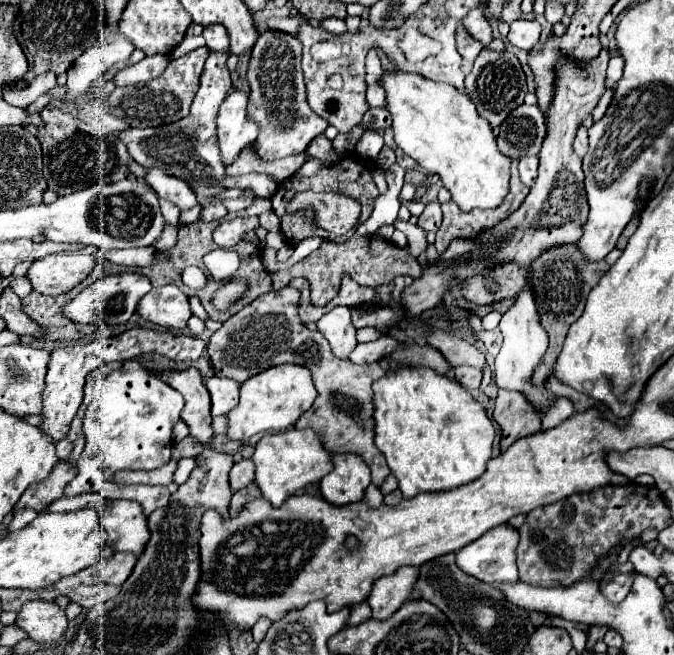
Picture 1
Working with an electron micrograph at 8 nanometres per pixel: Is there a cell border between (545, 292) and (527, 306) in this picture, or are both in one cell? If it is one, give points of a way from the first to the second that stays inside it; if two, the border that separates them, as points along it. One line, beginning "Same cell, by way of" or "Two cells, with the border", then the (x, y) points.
Two cells, with the border (527, 277), (530, 278), (535, 290), (540, 313), (540, 324), (548, 333), (547, 354), (538, 364), (532, 376), (532, 384), (536, 386)

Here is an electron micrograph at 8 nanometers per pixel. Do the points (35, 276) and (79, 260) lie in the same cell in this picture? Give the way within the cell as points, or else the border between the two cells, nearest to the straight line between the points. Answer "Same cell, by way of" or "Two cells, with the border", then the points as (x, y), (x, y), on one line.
Same cell, by way of (57, 266)

